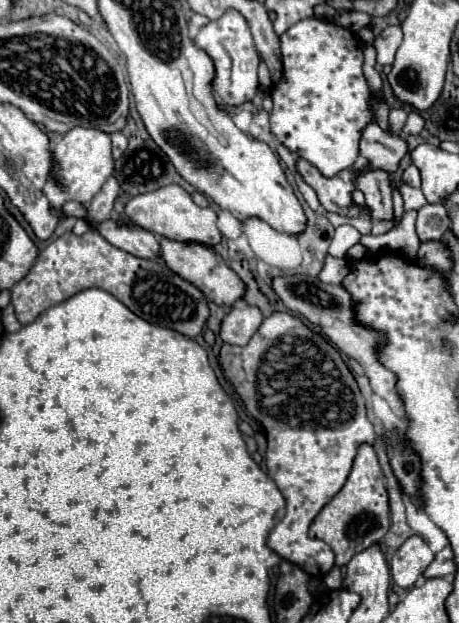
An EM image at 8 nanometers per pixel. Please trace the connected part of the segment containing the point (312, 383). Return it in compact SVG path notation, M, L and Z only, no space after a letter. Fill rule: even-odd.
M275 312L263 320L247 346L221 346L221 366L233 380L235 390L245 402L245 408L263 424L267 434L265 463L269 476L277 484L287 502L285 518L269 532L267 546L281 558L297 564L313 578L323 578L335 564L333 550L317 538L309 538L309 526L319 510L343 488L359 444L373 444L373 424L367 420L365 400L361 390L345 366L341 354L317 332L307 328L301 318Z

